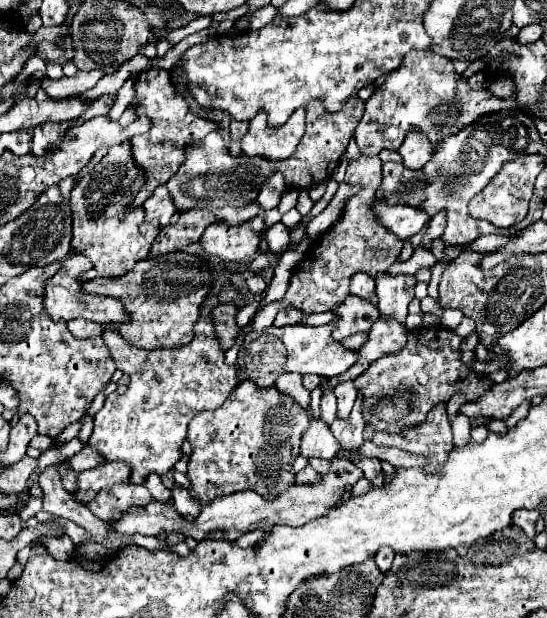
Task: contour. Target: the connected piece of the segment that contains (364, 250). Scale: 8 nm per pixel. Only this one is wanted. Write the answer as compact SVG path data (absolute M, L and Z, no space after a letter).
M359 157L357 161L351 161L345 173L345 181L351 185L361 185L361 191L347 203L343 215L337 219L337 223L325 231L315 243L313 249L309 251L309 257L303 259L291 281L285 297L277 303L271 303L263 307L253 319L251 327L253 329L267 329L273 325L273 319L279 309L285 307L295 307L303 313L325 313L325 311L335 311L345 297L349 295L349 279L355 273L367 273L375 277L379 271L387 271L397 257L401 255L403 249L403 239L385 229L373 211L369 209L369 201L373 199L373 193L377 185L381 185L381 159L379 157Z

